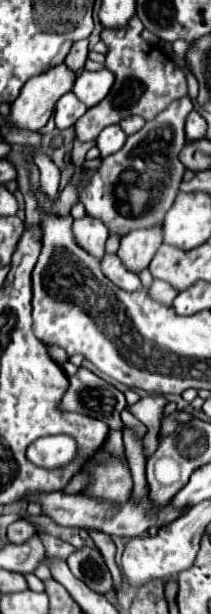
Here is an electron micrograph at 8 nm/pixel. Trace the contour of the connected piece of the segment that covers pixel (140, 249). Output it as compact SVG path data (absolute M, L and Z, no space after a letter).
M157 224L153 228L135 230L135 232L129 232L127 236L123 236L117 254L131 272L141 272L143 268L149 266L153 254L161 246L161 242L163 242L161 226Z

